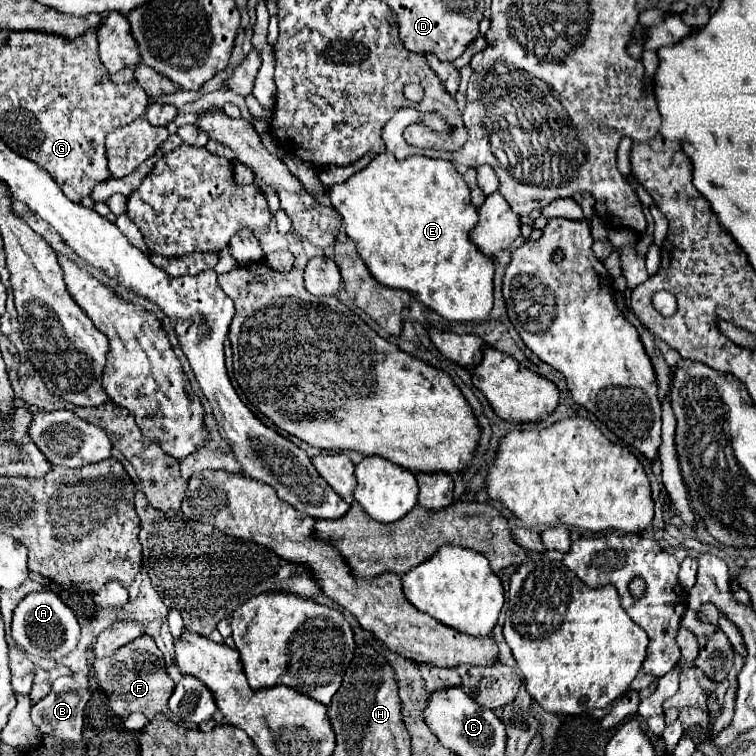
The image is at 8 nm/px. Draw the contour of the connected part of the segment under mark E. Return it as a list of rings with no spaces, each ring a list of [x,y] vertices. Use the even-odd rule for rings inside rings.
[[[385,151],[363,171],[351,175],[345,183],[329,189],[333,209],[341,215],[345,233],[357,243],[357,251],[373,279],[391,289],[405,289],[423,305],[451,321],[485,319],[493,307],[493,263],[471,241],[469,231],[477,223],[477,209],[471,205],[469,187],[451,161],[439,161],[423,155],[395,159]]]

